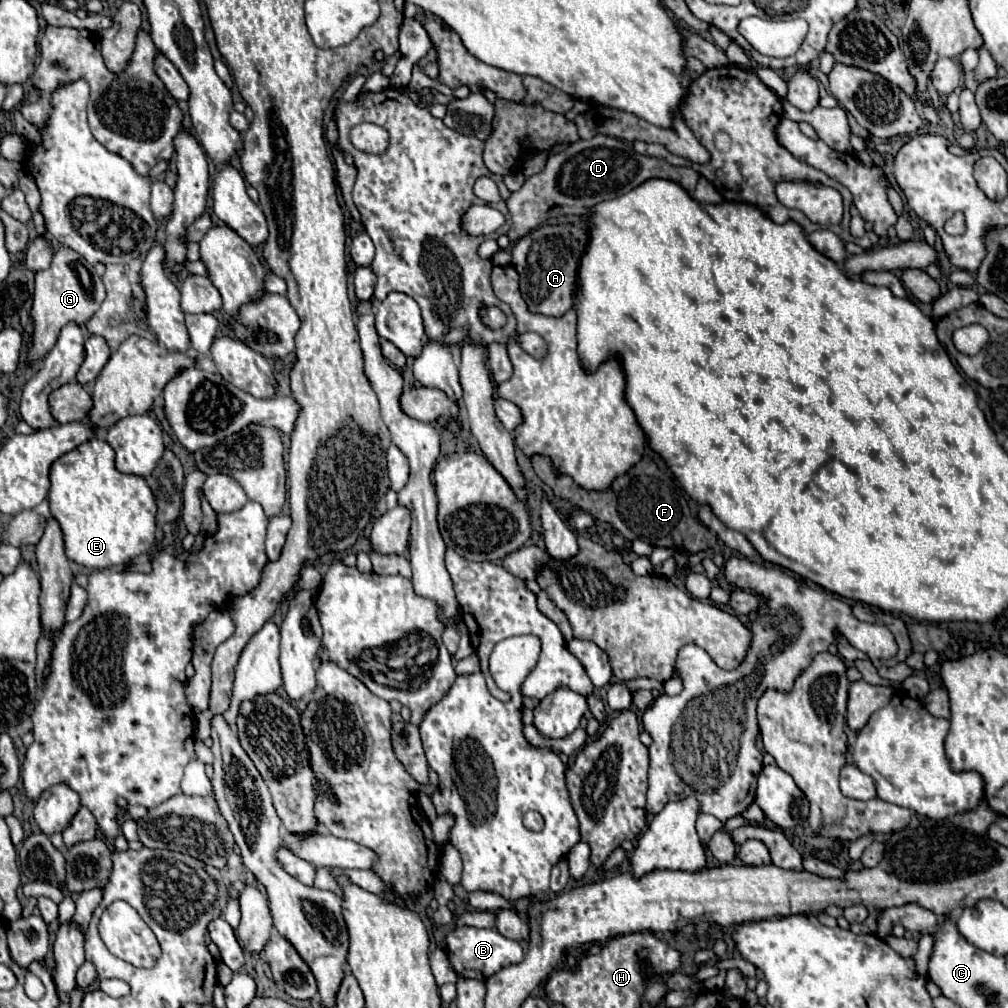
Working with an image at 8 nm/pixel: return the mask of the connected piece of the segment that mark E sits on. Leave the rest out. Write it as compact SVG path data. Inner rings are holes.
M90 439L52 463L50 469L50 513L64 533L66 557L90 569L108 569L126 565L134 557L148 553L156 543L156 501L144 477L128 475L116 469L114 451L106 441Z

